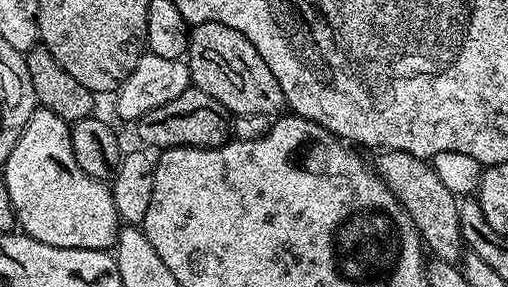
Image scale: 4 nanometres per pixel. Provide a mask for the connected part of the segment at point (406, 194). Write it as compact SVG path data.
M397 149L377 152L375 157L376 174L384 180L386 187L390 187L390 191L394 191L398 203L402 203L402 207L406 207L427 252L438 261L459 262L466 246L460 226L460 207L457 194L443 186L442 179L438 179L432 164L423 157L415 157L406 151Z

